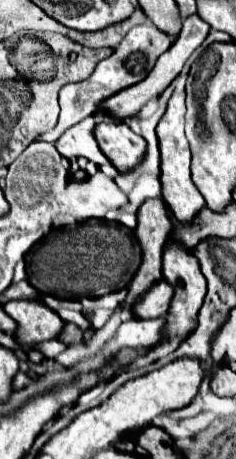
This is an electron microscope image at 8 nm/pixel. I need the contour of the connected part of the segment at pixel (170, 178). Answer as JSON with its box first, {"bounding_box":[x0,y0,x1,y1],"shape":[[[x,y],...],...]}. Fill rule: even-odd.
{"bounding_box":[157,91,205,221],"shape":[[[173,91],[167,103],[167,111],[163,113],[157,125],[159,151],[161,151],[161,191],[173,217],[179,221],[191,221],[197,215],[197,211],[203,209],[205,201],[201,193],[195,189],[195,183],[191,181],[191,169],[189,169],[191,153],[189,153],[189,143],[183,129],[185,129],[185,93]]]}

